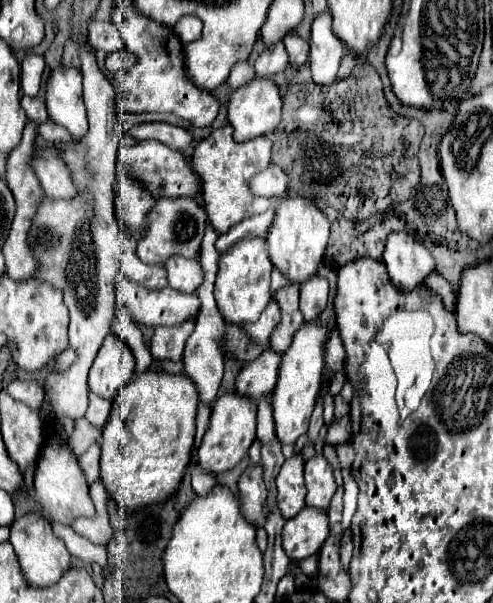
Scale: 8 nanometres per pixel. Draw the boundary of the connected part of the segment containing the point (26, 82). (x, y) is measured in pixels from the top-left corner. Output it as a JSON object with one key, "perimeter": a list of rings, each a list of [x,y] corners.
{"perimeter":[[[27,54],[21,62],[21,90],[27,96],[37,96],[43,74],[43,58],[37,54]]]}

